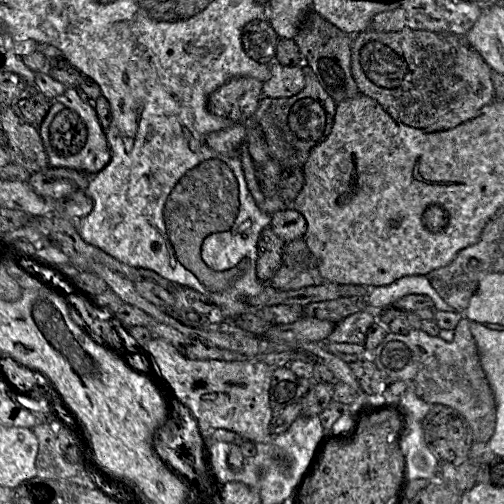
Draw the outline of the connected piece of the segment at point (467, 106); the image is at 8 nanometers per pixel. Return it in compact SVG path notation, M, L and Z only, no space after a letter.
M370 29L352 36L351 39L351 74L360 94L372 98L387 112L392 119L403 125L420 129L424 132L446 131L476 117L481 110L494 100L492 69L480 54L471 48L464 37L451 34L436 34L428 31L403 29L396 32L375 32Z

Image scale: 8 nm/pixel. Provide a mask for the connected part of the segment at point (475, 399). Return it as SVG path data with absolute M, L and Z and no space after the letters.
M462 317L454 329L454 338L447 342L439 336L430 336L422 330L407 334L388 332L377 348L369 352L370 358L386 378L403 381L408 390L429 404L443 404L457 410L467 420L474 441L488 443L496 427L496 401L480 363L479 352L470 330L470 320Z

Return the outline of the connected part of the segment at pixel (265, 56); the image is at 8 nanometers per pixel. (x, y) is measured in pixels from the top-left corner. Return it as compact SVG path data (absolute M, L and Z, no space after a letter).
M252 20L241 30L240 40L245 54L260 64L274 62L279 37L267 20Z

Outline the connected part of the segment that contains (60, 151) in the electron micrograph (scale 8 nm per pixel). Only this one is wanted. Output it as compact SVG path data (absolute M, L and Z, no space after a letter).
M52 102L39 128L44 149L52 148L59 157L72 157L86 145L86 124L74 110L64 108L60 111L62 104Z

